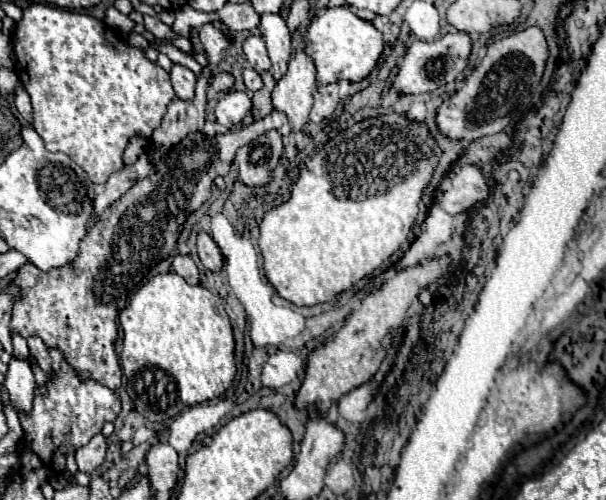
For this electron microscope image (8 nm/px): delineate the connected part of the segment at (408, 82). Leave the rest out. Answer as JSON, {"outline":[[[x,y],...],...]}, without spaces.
{"outline":[[[454,30],[444,34],[440,40],[434,42],[422,42],[416,40],[406,52],[406,58],[400,64],[400,70],[394,80],[394,88],[400,90],[402,94],[422,94],[422,92],[432,92],[442,84],[452,82],[468,64],[468,56],[472,50],[472,40],[466,32]]]}

